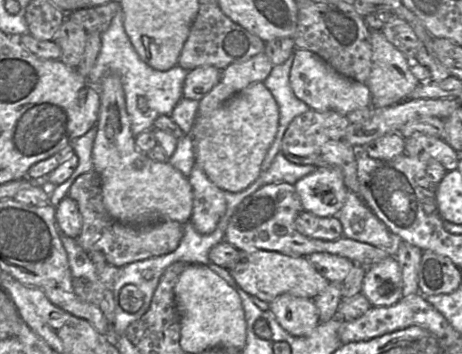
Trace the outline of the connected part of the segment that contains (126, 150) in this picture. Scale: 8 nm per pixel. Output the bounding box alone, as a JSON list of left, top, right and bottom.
[92,74,193,225]

